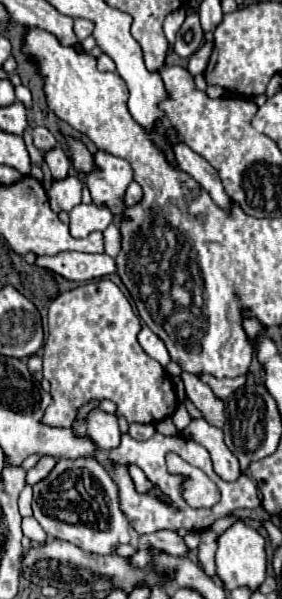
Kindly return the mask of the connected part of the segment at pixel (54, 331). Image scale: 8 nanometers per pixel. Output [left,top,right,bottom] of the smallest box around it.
[42,278,178,428]

